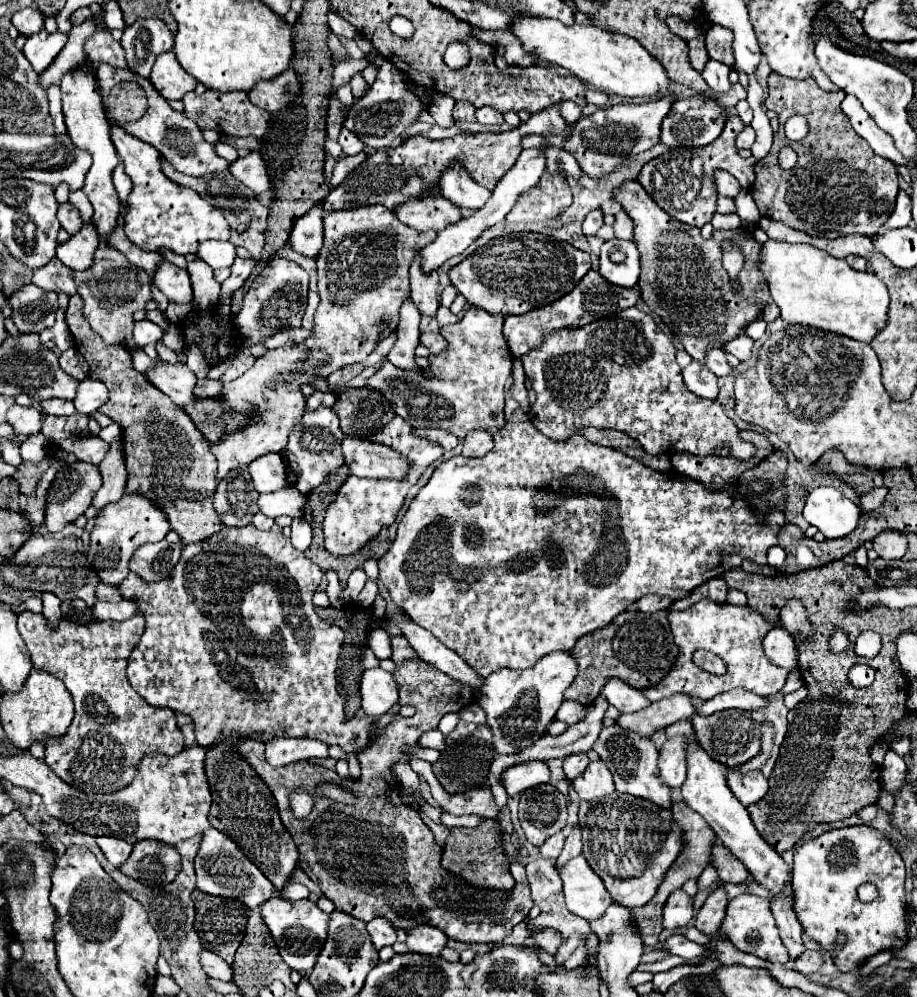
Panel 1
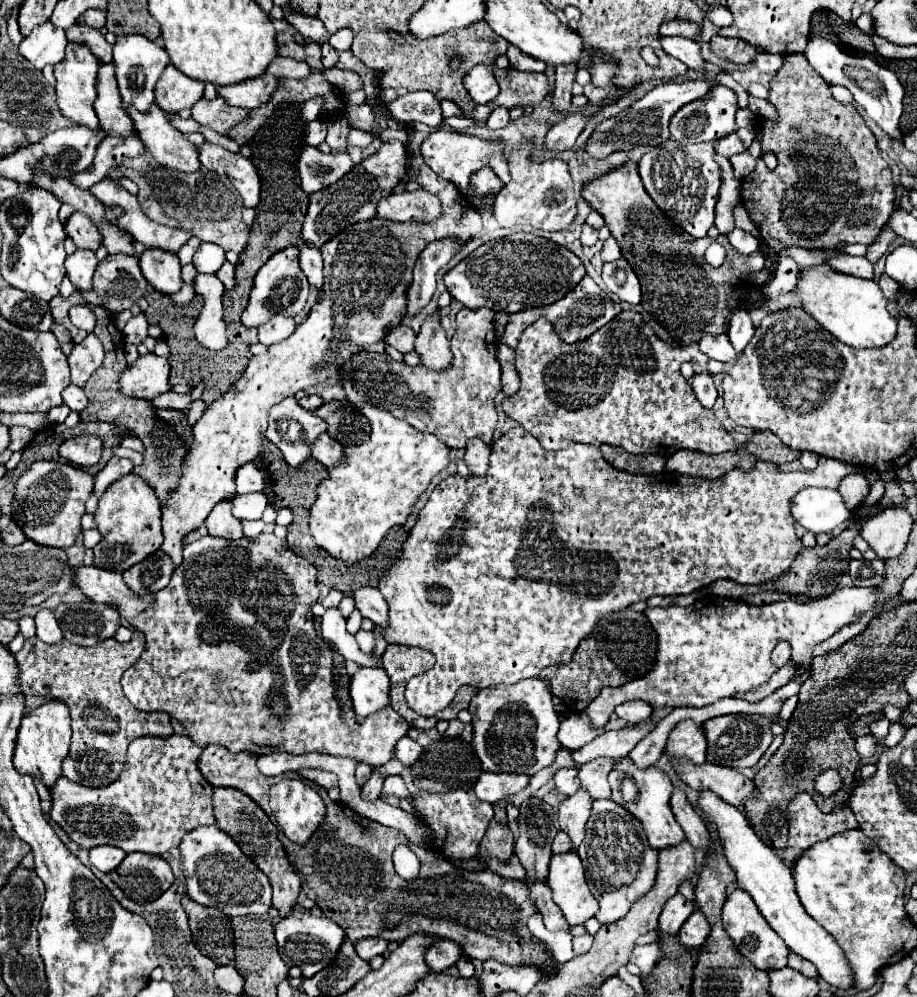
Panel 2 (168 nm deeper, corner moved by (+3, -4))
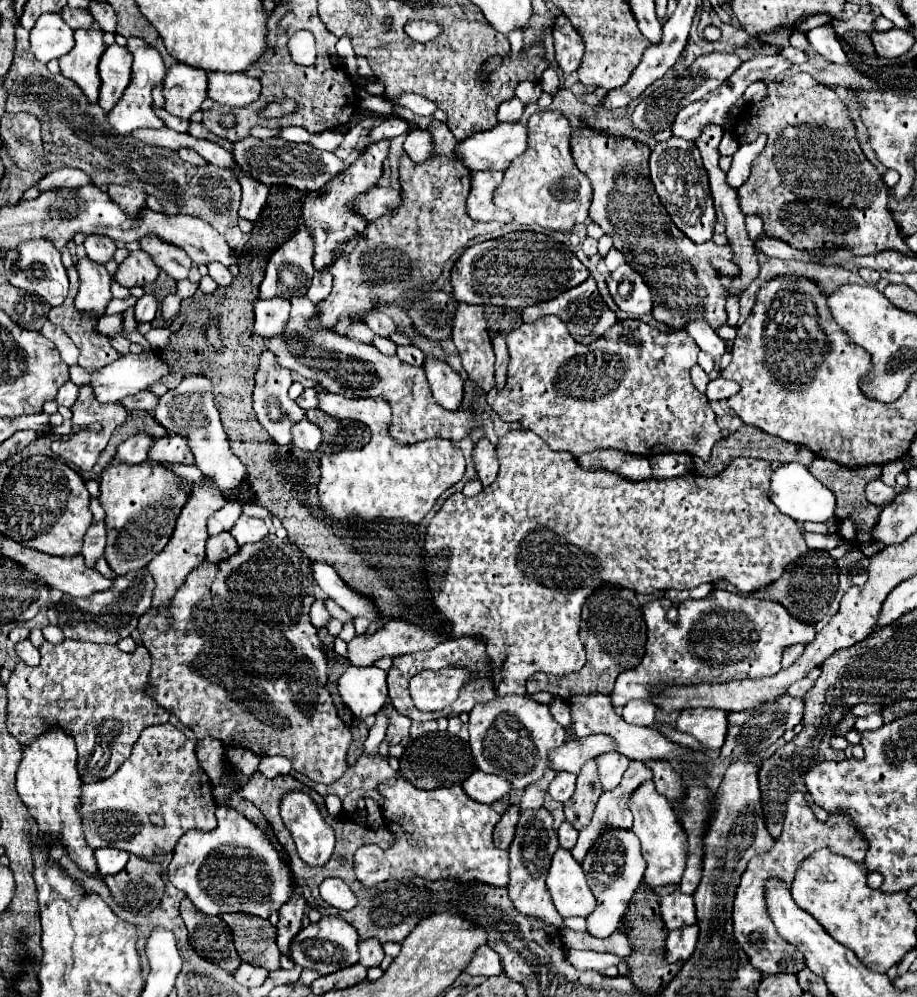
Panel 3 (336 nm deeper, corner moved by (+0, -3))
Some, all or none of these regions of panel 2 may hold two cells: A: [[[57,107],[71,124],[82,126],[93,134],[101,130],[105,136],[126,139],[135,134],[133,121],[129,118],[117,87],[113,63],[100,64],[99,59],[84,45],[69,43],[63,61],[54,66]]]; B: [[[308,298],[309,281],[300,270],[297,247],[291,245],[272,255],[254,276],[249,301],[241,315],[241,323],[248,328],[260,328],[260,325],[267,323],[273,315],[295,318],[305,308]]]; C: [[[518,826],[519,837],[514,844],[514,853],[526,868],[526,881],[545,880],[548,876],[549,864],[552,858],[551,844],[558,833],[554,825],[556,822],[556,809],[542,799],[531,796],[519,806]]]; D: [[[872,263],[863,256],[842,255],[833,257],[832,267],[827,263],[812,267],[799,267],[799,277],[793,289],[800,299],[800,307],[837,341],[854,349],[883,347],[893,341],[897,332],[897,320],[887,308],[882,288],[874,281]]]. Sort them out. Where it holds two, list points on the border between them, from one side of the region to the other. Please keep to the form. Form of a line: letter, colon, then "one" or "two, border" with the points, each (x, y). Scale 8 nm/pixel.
A: two, border (100, 64), (97, 74), (96, 97), (93, 103), (100, 129)
B: one
C: one
D: two, border (832, 268), (848, 274), (873, 279)

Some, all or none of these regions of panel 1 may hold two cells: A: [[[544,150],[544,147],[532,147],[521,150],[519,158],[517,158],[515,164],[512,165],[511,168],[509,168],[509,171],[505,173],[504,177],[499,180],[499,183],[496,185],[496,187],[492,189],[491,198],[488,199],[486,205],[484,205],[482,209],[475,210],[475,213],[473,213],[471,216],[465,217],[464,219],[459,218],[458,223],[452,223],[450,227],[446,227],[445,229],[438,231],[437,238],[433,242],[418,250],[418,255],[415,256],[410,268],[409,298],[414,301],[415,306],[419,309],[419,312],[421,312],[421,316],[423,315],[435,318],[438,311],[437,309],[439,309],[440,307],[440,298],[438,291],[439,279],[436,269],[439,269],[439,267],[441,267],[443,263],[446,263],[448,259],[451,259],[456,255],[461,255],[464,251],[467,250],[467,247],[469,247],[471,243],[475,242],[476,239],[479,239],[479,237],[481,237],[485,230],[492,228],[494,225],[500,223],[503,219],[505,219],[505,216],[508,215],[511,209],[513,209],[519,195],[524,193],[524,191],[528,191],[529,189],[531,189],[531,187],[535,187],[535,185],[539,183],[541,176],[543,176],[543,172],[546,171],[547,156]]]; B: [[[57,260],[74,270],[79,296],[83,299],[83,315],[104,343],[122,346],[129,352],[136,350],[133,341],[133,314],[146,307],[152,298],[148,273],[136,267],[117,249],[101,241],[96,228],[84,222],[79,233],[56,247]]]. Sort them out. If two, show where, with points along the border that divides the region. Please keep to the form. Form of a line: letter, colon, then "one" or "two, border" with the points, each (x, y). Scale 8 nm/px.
A: two, border (418, 254), (420, 257), (420, 268), (426, 273), (435, 272)
B: two, border (101, 241), (93, 253), (91, 265), (84, 270), (76, 270), (74, 272)

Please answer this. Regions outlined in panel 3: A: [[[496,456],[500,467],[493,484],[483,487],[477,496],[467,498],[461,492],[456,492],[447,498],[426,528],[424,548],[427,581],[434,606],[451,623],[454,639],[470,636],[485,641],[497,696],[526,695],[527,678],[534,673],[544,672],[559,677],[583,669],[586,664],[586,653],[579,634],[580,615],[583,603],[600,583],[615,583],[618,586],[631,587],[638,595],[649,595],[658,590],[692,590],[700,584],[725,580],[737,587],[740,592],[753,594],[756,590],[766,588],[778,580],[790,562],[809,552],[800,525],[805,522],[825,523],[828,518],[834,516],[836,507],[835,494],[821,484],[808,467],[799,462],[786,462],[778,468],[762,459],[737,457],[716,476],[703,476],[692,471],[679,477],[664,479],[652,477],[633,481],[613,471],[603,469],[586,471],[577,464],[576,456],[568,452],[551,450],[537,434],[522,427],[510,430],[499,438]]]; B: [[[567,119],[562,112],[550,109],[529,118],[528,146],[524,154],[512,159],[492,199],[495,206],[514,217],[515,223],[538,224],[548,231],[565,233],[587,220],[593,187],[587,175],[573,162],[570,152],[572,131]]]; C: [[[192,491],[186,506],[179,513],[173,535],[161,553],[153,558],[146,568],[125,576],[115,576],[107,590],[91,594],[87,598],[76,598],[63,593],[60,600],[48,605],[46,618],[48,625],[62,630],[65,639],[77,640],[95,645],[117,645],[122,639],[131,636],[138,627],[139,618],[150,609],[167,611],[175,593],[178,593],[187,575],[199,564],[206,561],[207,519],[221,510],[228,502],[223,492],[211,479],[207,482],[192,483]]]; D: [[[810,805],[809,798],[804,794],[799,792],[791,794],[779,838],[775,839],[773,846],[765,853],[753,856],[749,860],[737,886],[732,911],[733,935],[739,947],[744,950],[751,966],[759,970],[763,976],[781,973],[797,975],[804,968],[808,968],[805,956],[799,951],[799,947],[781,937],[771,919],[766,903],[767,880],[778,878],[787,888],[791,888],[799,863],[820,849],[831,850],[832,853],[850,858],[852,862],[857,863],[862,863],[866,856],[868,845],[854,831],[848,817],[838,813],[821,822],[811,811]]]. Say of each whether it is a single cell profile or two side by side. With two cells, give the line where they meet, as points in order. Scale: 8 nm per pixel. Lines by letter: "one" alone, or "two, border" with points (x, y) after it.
A: two, border (774, 466), (767, 485), (767, 497), (783, 513), (791, 517), (799, 525)
B: one
C: two, border (146, 568), (154, 582), (150, 608)
D: one

